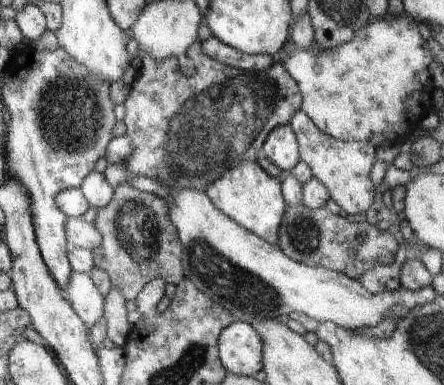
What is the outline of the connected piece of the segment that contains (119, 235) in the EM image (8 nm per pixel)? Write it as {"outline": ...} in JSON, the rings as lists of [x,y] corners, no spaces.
{"outline":[[[124,182],[115,187],[112,201],[98,209],[93,224],[102,235],[100,247],[91,250],[94,268],[108,273],[112,287],[120,289],[126,300],[136,296],[146,283],[162,278],[166,284],[178,285],[185,278],[178,231],[170,219],[167,202]]]}

